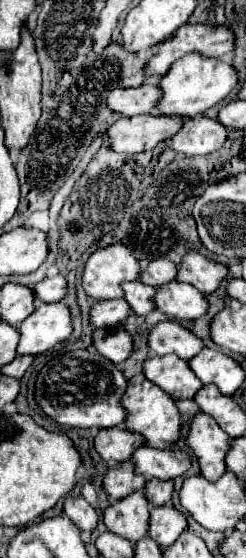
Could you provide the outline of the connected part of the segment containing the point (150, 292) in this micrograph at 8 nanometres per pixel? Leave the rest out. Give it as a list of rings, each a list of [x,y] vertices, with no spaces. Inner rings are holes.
[[[132,281],[132,283],[124,283],[122,285],[124,289],[124,299],[128,301],[130,309],[136,313],[136,315],[148,315],[156,309],[154,305],[154,293],[156,289],[154,287],[148,287],[140,281]]]

